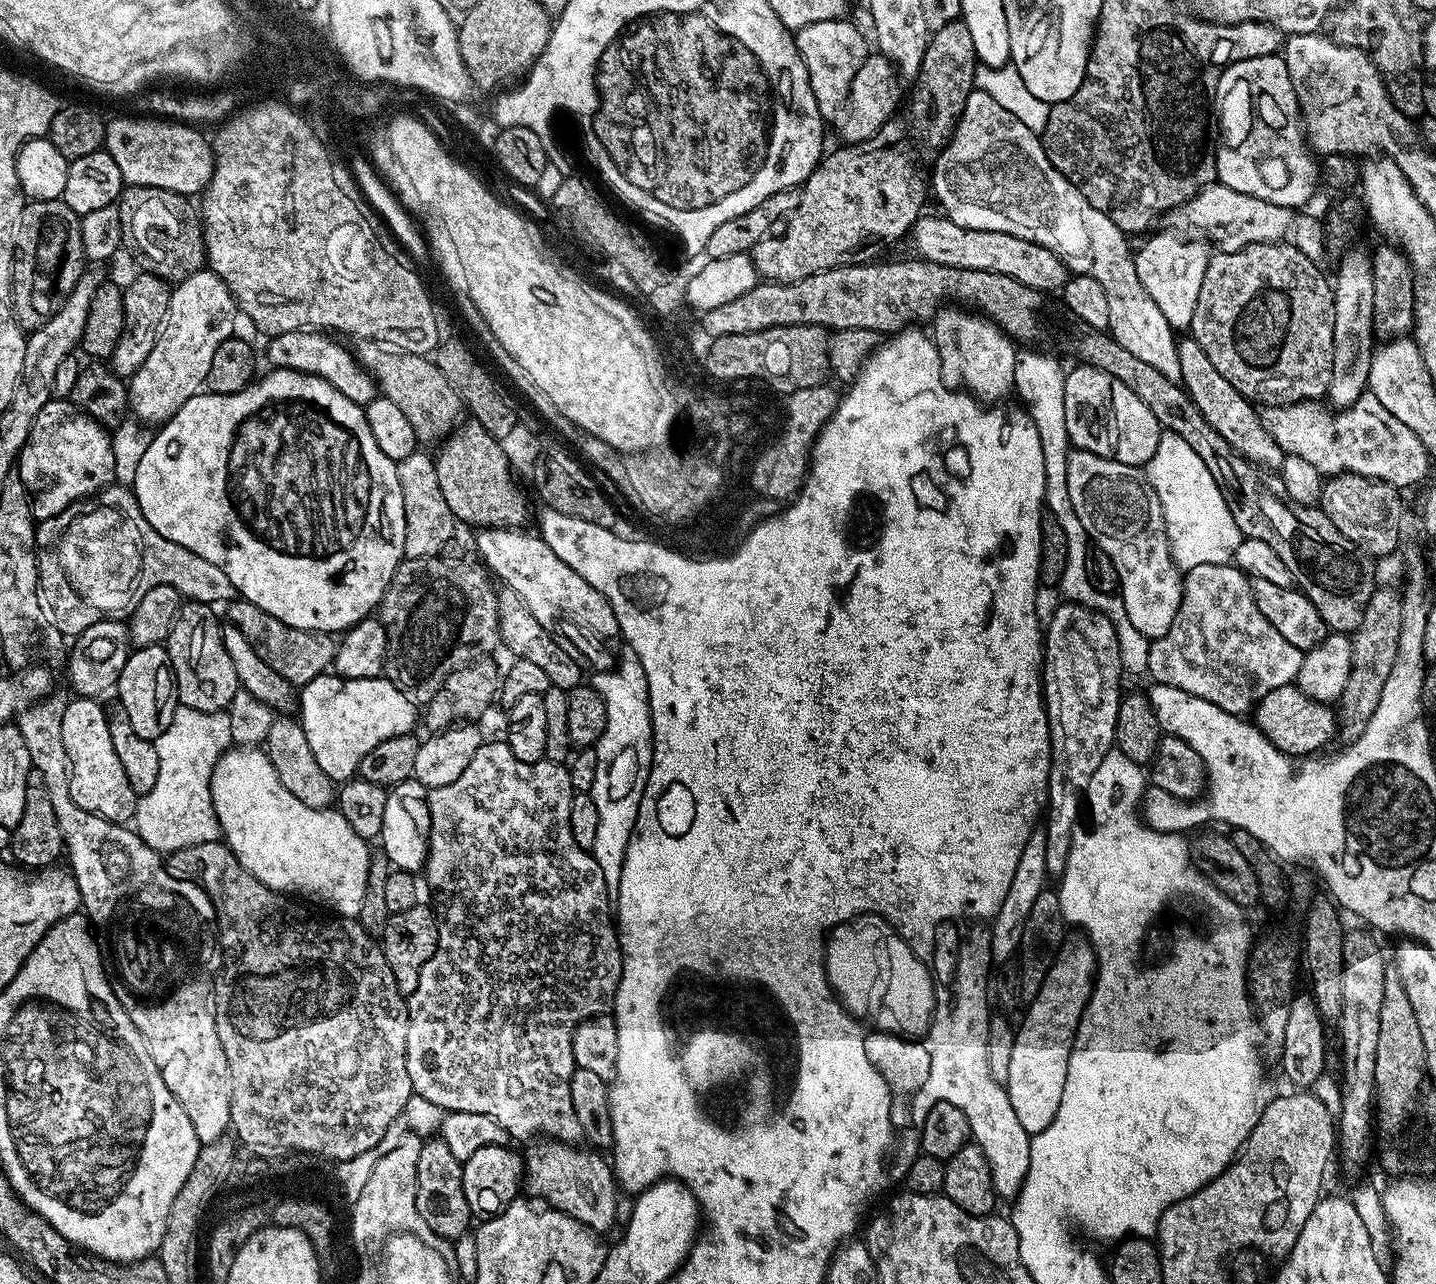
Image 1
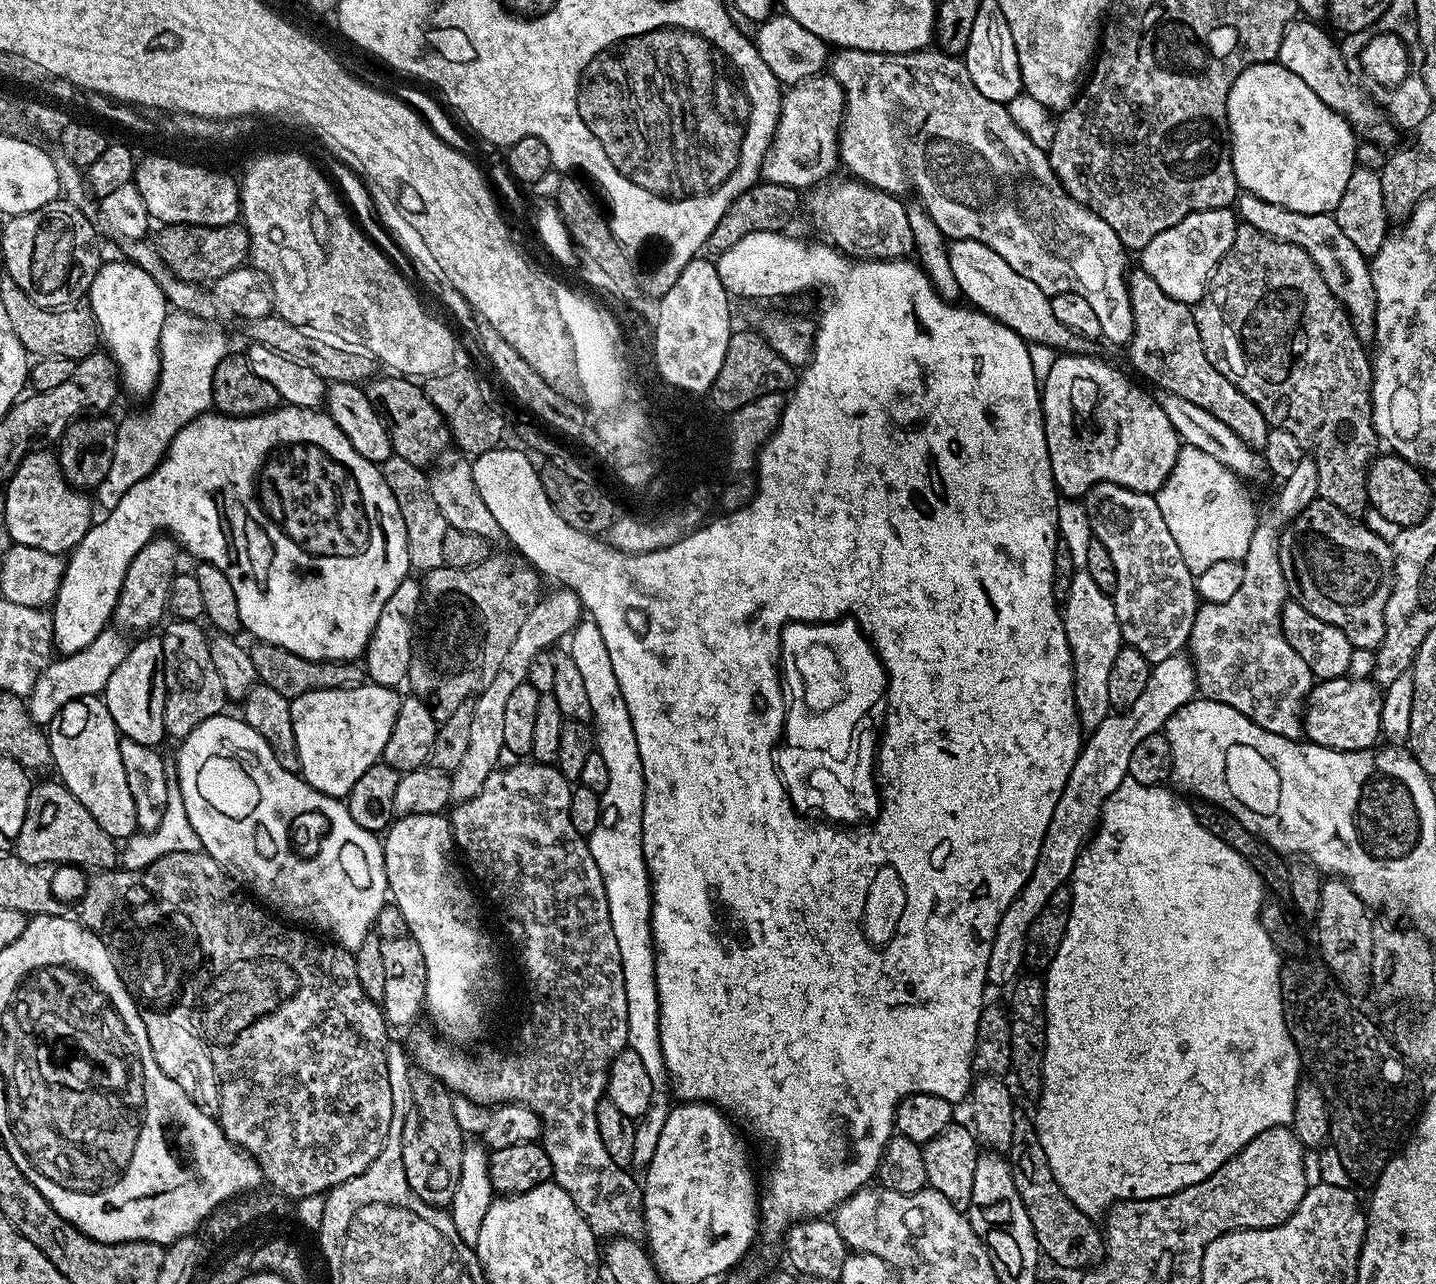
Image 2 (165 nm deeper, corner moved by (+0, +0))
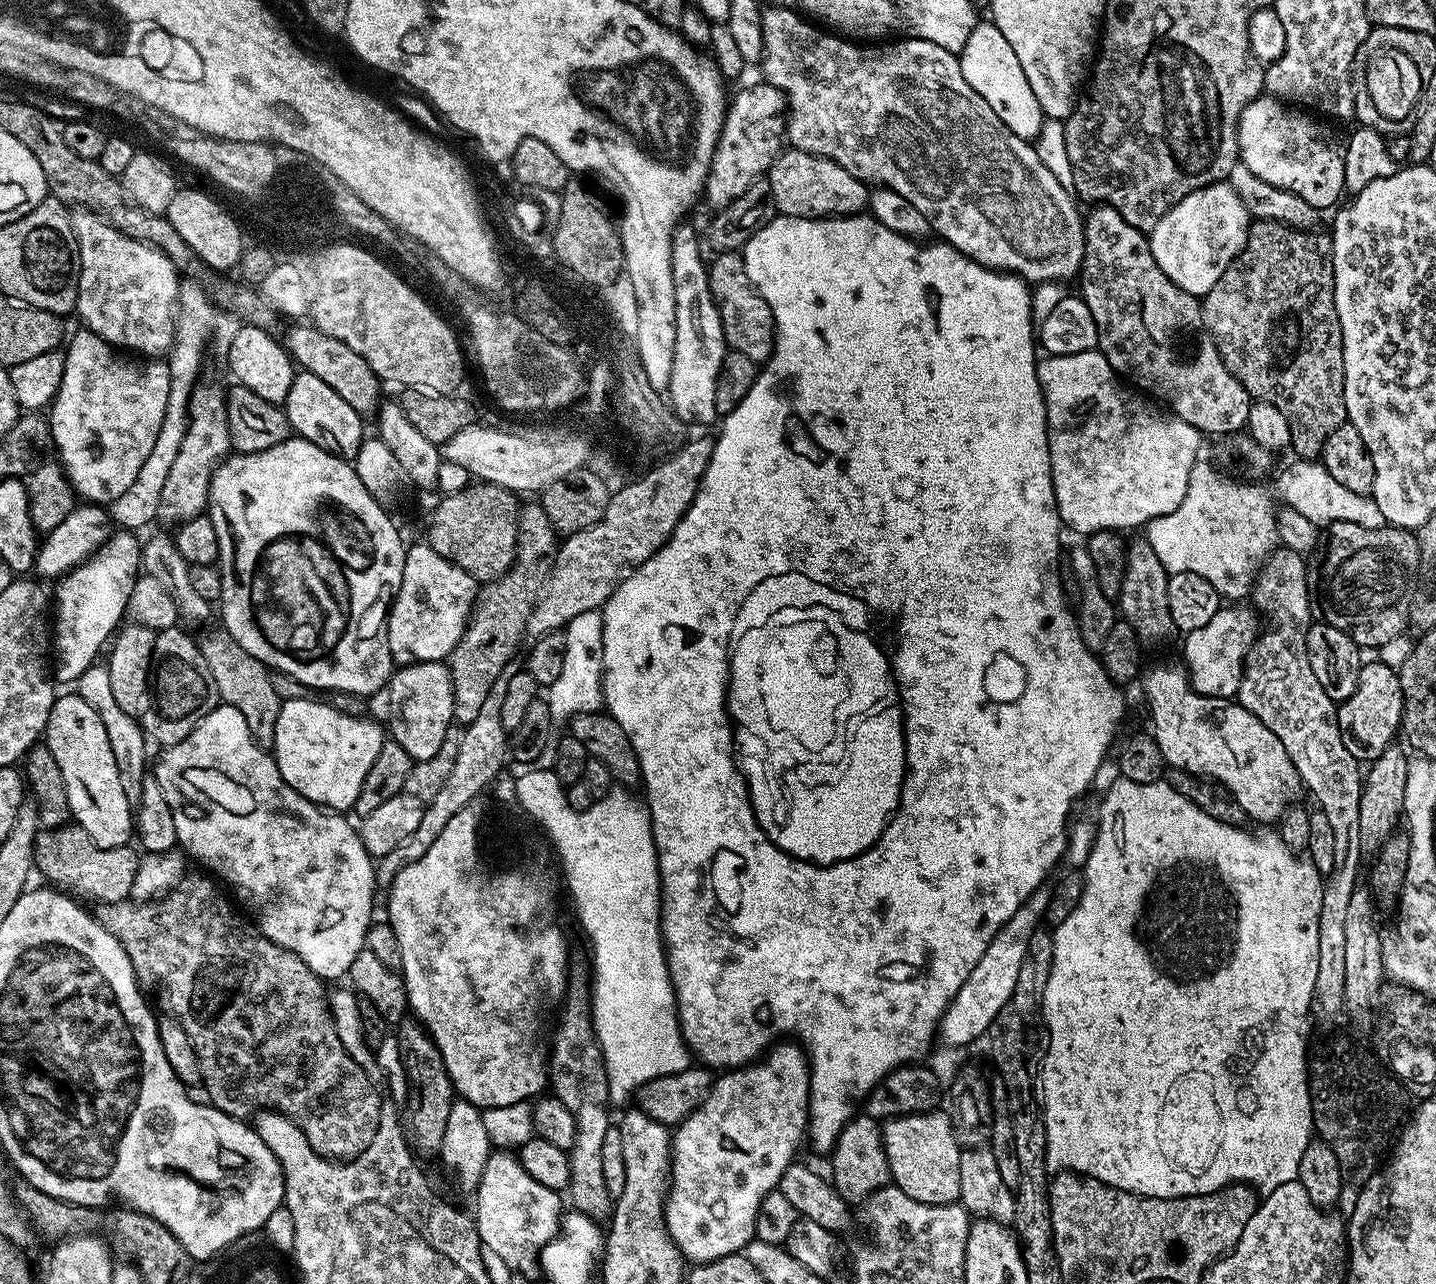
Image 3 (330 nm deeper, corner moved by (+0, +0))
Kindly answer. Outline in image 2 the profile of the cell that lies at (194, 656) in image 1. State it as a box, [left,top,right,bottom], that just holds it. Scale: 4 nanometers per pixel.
[159,619,226,738]

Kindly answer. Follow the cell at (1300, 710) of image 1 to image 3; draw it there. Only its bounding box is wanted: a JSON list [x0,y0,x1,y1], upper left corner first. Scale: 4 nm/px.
[1336,660,1403,762]

